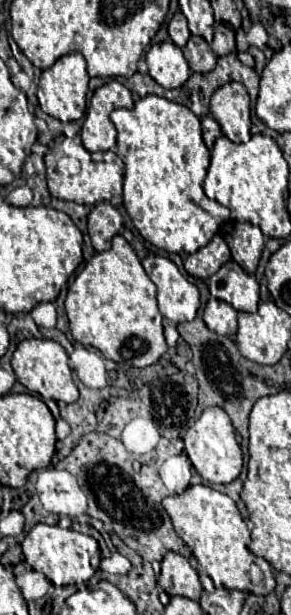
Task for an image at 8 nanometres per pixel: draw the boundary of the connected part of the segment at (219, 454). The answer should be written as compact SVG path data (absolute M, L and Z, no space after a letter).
M222 407L204 409L200 419L186 431L184 447L194 469L202 479L210 483L232 483L240 475L244 461L242 461L242 449L234 437L236 437L236 431Z

